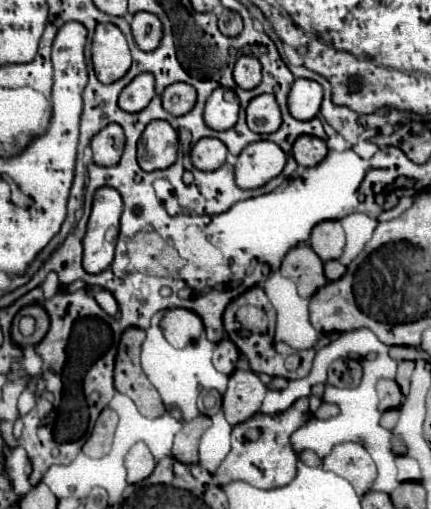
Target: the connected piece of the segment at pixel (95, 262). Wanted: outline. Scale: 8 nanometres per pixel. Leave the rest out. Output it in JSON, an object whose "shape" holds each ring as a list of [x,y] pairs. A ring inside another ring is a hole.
{"shape":[[[100,187],[94,195],[88,229],[84,235],[84,269],[102,273],[114,259],[114,237],[120,227],[122,197],[112,187]]]}

